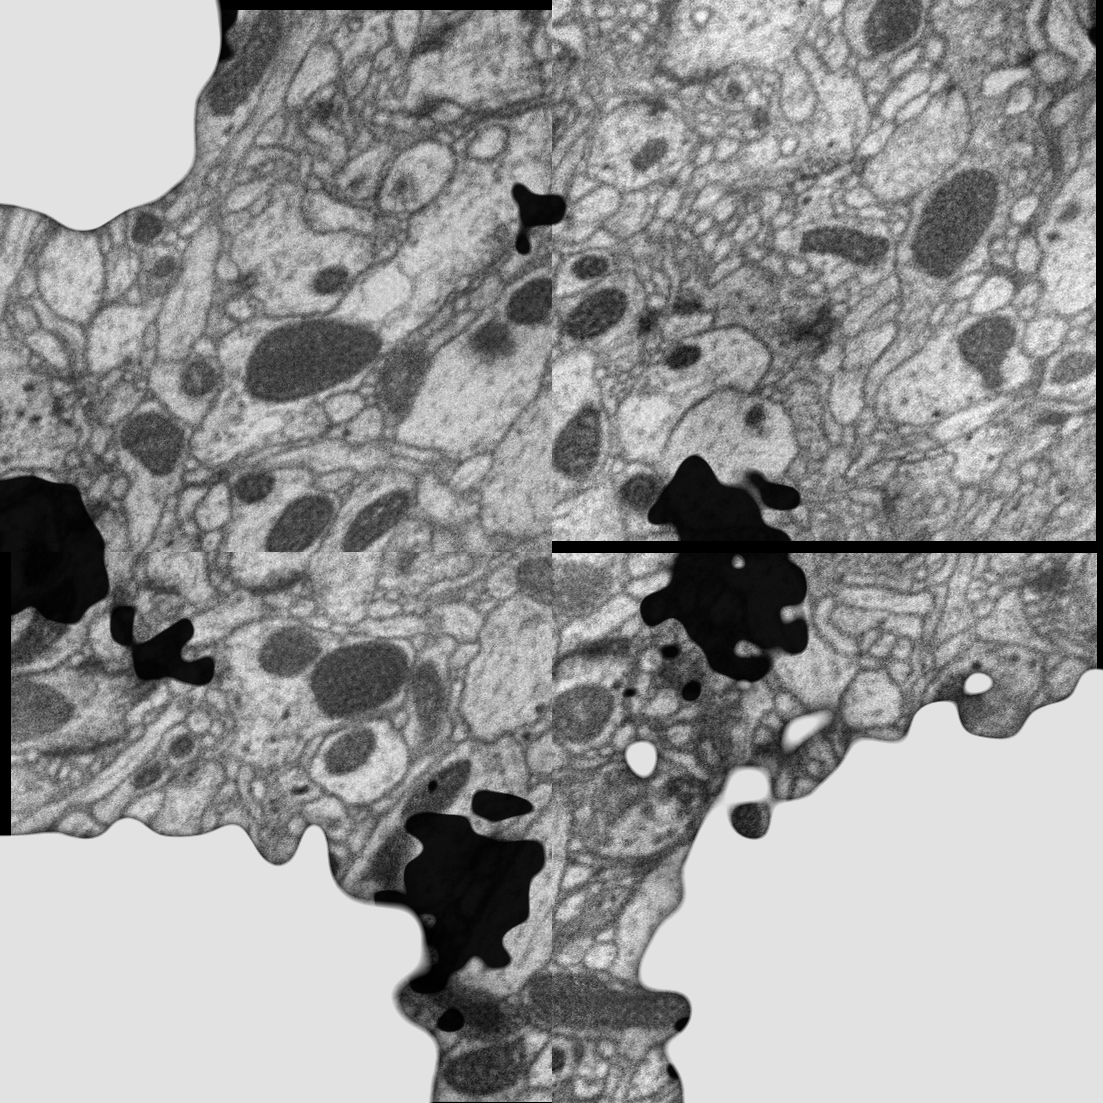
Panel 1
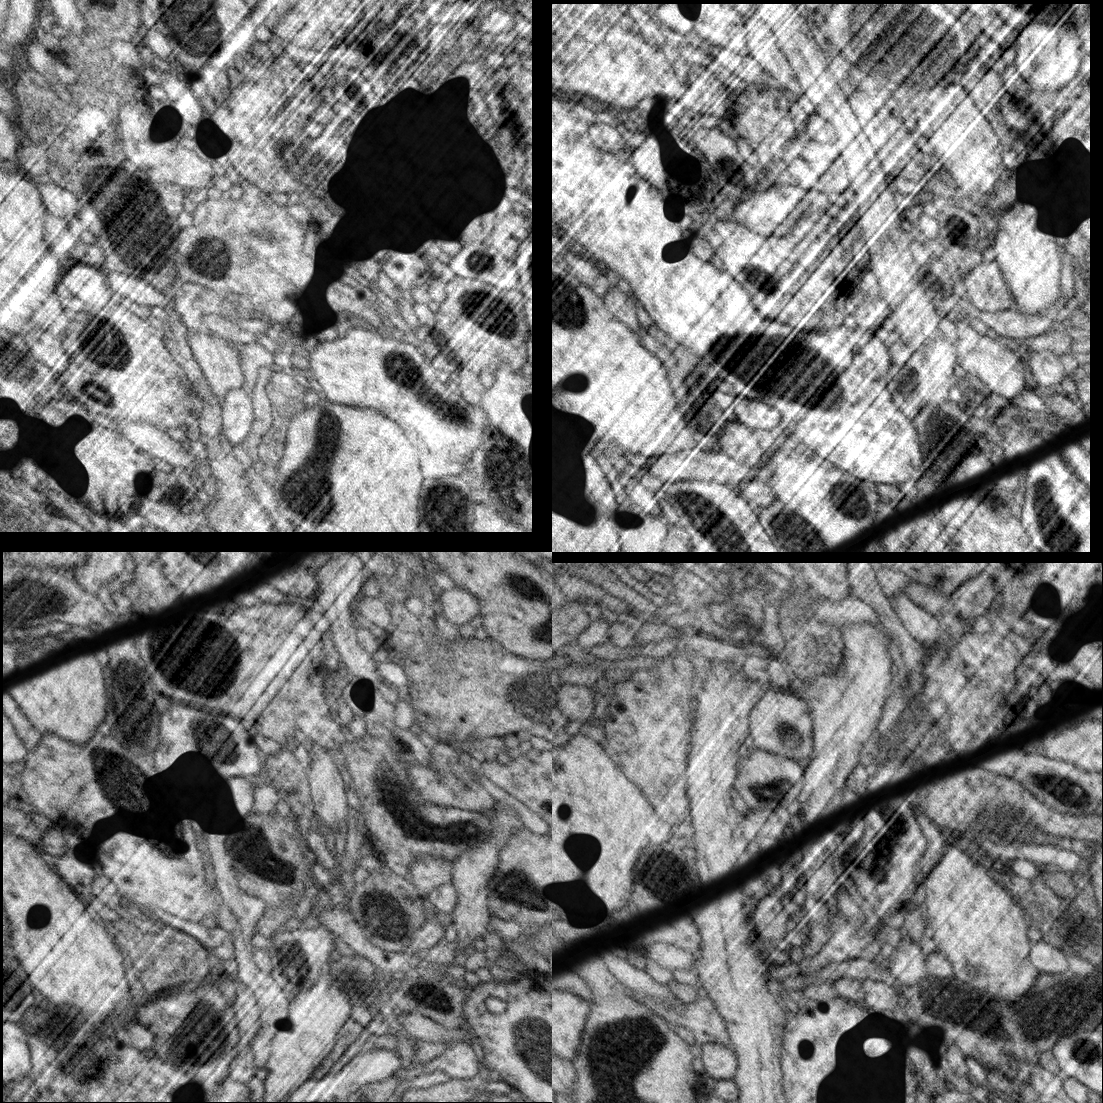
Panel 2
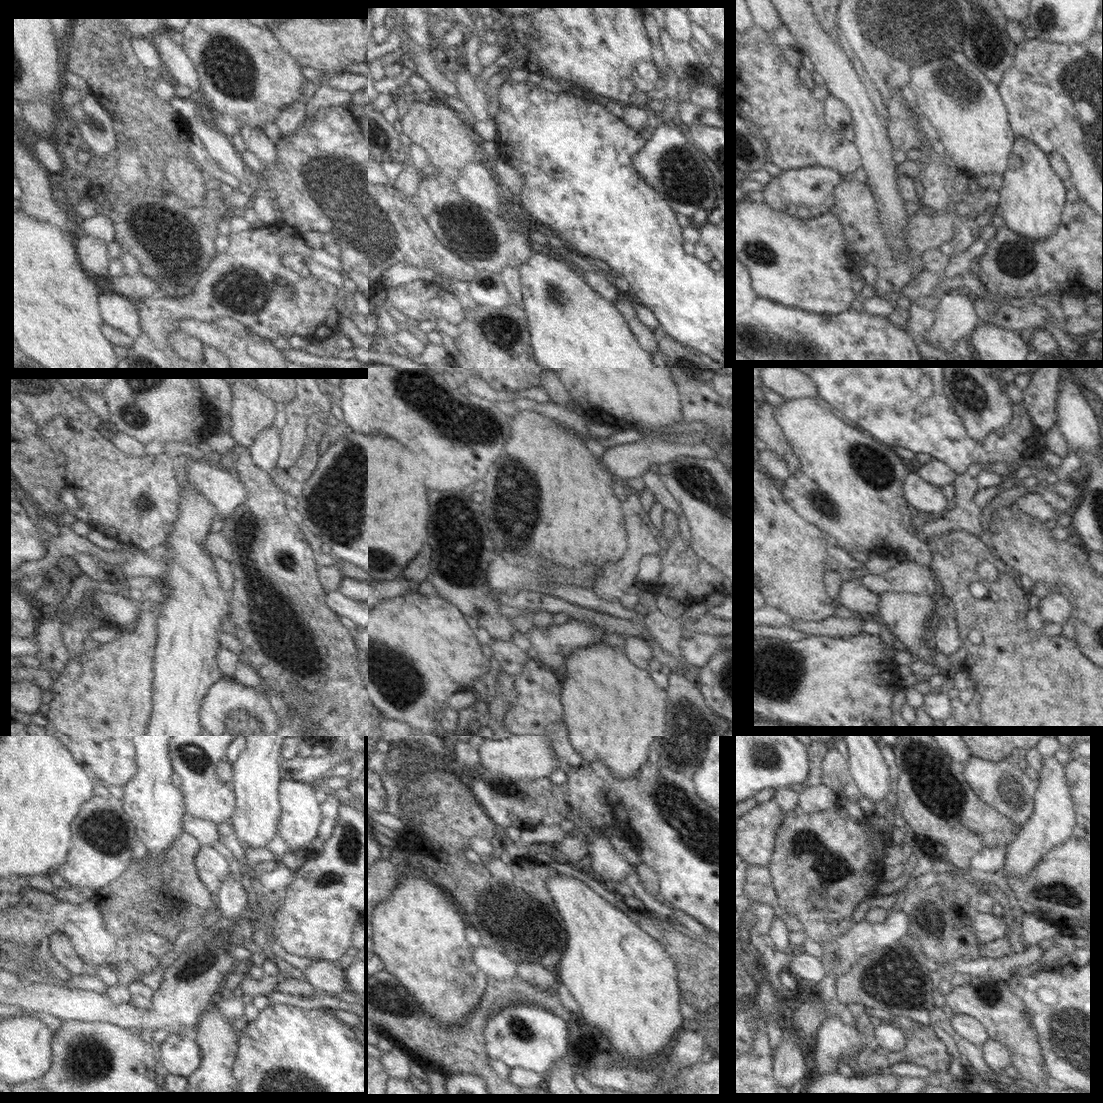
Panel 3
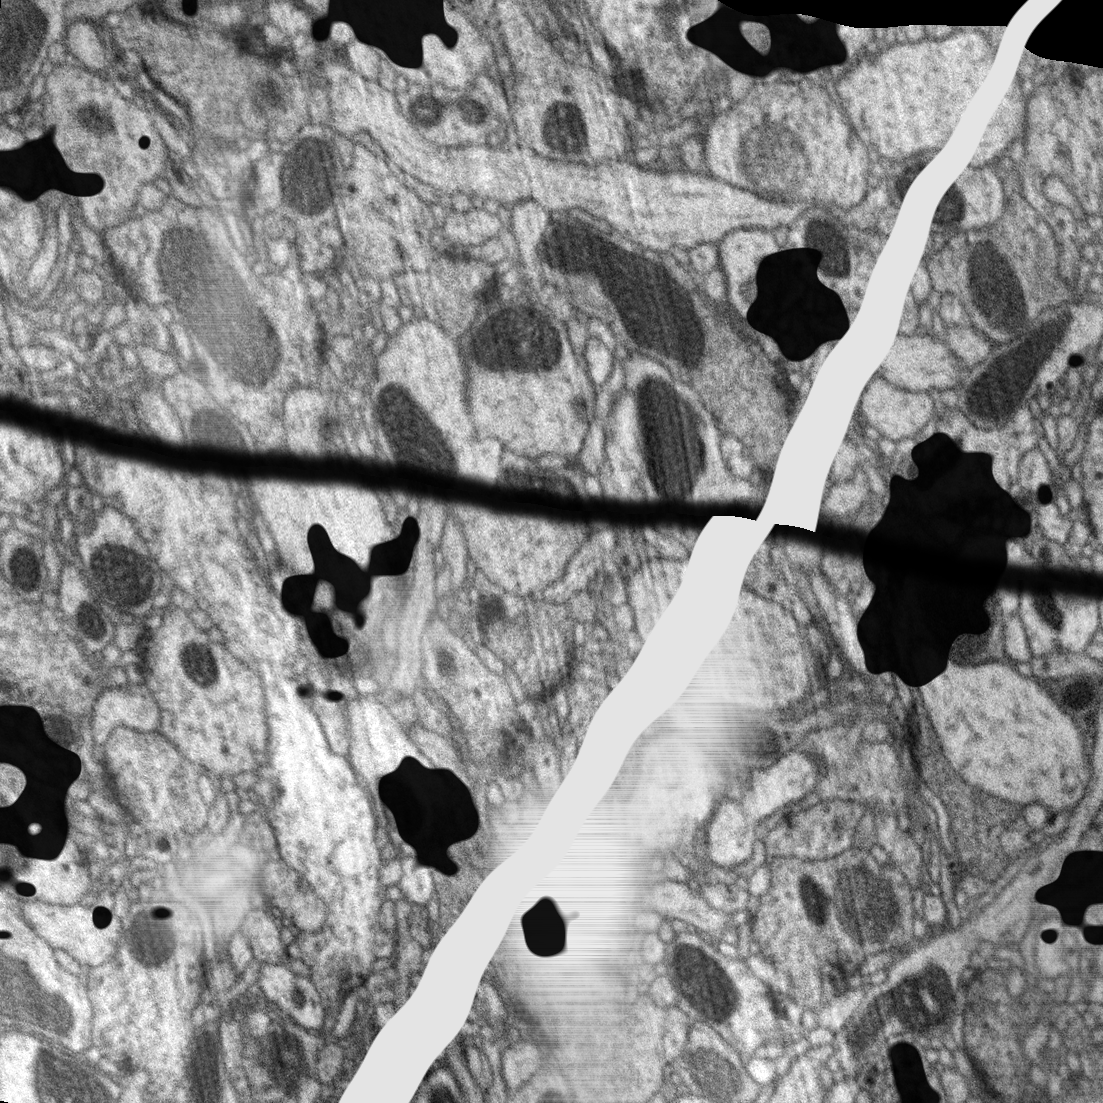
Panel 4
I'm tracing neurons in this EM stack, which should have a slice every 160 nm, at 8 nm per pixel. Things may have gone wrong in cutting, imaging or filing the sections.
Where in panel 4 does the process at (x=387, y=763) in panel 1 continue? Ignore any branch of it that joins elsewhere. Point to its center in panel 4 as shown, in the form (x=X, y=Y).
(x=733, y=826)

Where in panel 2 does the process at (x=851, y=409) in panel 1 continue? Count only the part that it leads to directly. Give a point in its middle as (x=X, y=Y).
(x=238, y=413)

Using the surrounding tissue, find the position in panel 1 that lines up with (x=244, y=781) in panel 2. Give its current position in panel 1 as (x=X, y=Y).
(x=312, y=798)

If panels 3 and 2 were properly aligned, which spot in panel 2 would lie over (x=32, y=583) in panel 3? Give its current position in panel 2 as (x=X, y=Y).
(x=577, y=591)

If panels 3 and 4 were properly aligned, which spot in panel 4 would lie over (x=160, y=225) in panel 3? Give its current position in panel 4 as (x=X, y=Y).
(x=264, y=79)

